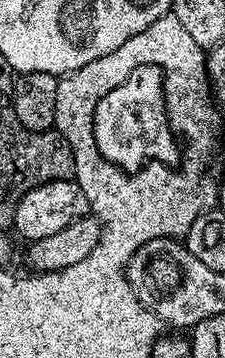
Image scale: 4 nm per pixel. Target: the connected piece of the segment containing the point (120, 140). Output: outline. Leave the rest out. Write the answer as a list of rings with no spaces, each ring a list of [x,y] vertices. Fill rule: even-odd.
[[[139,67],[131,73],[131,77],[127,77],[127,81],[123,81],[123,85],[111,89],[111,93],[107,93],[107,97],[103,97],[95,109],[95,145],[103,158],[122,171],[132,173],[150,160],[169,165],[178,158],[179,147],[173,144],[175,134],[169,128],[162,80],[163,72],[160,68]]]

